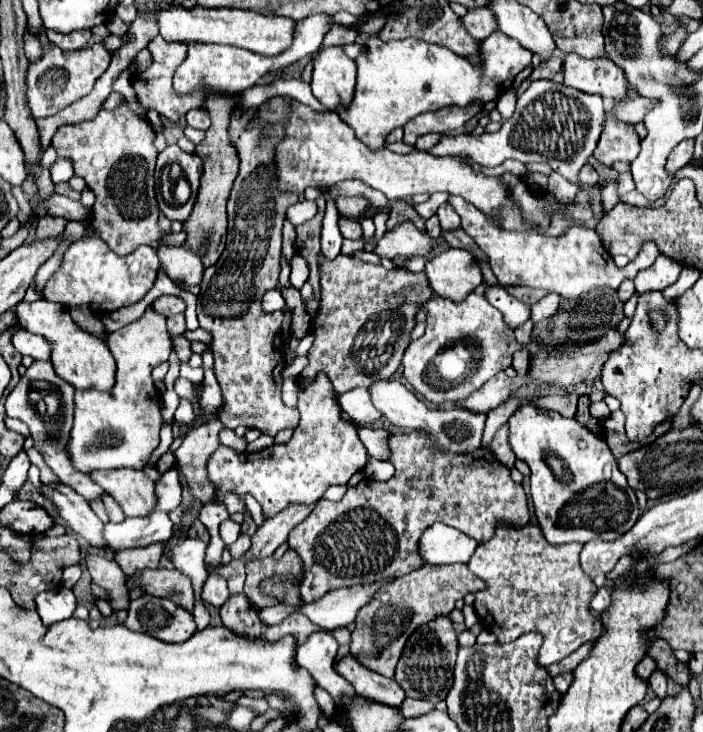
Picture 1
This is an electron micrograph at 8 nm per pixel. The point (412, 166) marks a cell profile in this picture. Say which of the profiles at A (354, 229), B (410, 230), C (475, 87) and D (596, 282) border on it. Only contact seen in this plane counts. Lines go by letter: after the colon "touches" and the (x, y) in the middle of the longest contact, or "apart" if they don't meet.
A: apart
B: apart
C: touches (356, 134)
D: touches (487, 215)

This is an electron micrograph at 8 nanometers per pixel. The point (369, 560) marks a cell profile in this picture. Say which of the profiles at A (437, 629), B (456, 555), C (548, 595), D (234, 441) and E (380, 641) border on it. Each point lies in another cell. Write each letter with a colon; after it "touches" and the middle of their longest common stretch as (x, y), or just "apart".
A: apart
B: touches (448, 525)
C: touches (503, 521)
D: apart
E: touches (410, 572)

